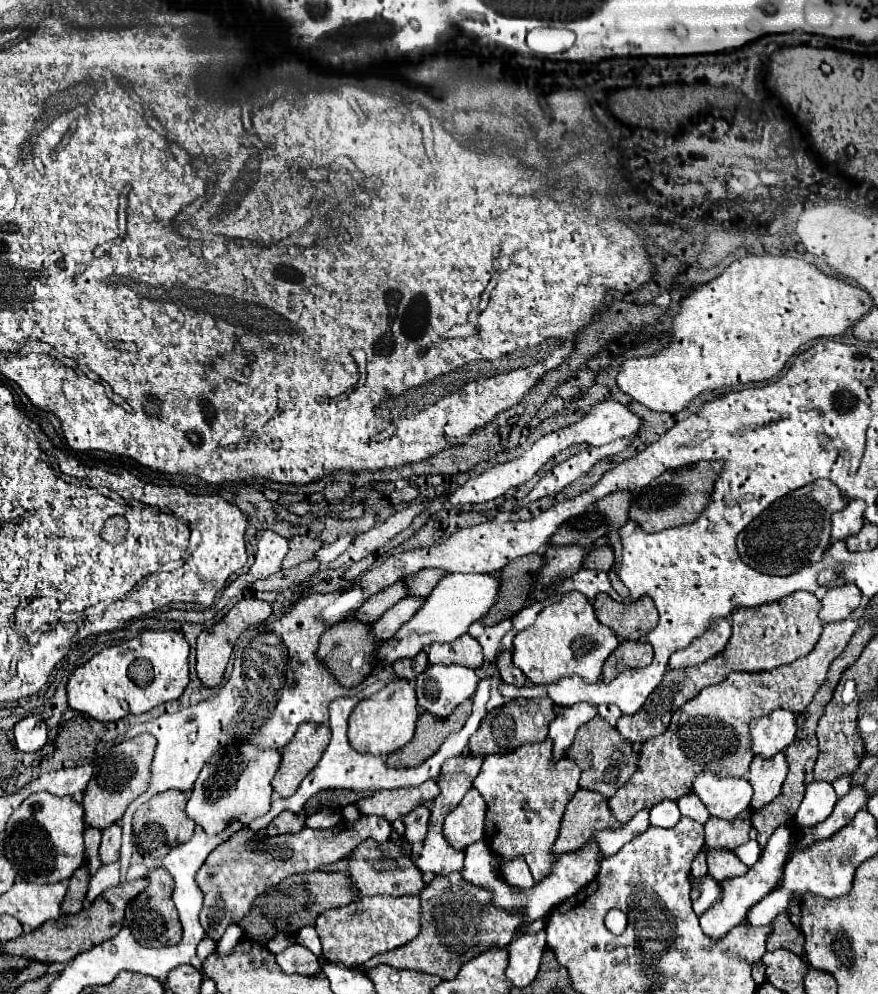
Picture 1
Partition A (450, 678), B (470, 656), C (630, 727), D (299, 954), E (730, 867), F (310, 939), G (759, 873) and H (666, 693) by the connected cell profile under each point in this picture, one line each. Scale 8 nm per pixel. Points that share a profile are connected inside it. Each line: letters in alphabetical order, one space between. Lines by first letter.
A
B
C H
D
E
F
G

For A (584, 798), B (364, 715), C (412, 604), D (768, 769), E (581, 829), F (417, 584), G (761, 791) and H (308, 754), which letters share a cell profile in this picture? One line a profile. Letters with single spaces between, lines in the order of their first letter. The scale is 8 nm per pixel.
A E
B
C
D G
F
H

